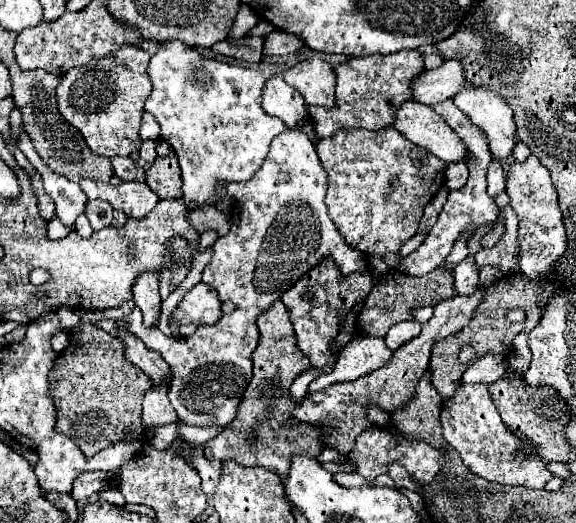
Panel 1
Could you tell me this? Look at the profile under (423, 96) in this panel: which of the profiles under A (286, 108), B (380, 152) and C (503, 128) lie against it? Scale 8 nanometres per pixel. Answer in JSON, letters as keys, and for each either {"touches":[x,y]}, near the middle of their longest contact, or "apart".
{"A":"apart","B":"apart","C":{"touches":[460,91]}}

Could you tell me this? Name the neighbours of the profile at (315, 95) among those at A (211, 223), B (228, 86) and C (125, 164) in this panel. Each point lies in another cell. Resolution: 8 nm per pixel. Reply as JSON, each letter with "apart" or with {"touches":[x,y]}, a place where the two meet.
{"A":"apart","B":"apart","C":"apart"}

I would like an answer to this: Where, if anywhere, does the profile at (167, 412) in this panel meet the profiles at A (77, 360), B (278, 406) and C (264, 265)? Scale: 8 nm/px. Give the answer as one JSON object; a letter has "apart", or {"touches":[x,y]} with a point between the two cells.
{"A":{"touches":[142,409]},"B":"apart","C":{"touches":[171,404]}}

